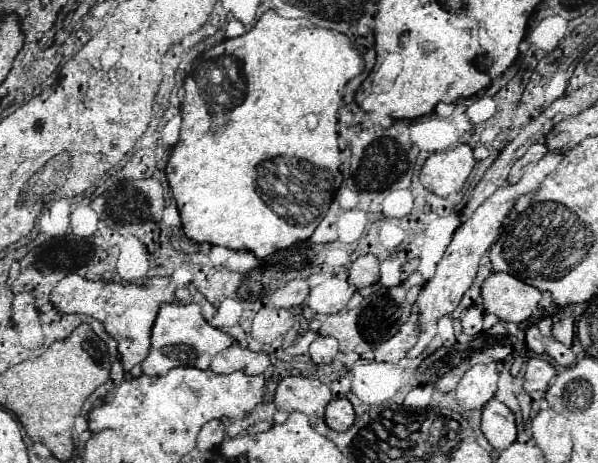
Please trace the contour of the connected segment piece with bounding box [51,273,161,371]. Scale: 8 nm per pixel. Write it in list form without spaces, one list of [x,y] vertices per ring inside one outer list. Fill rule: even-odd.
[[[67,273],[51,293],[53,305],[61,313],[83,313],[105,325],[105,331],[117,341],[119,357],[125,371],[139,365],[151,347],[151,325],[159,315],[161,303],[149,285],[117,283],[117,281],[89,281],[77,273]]]

